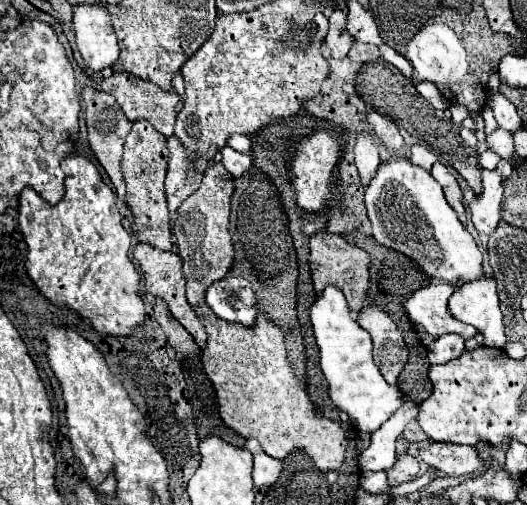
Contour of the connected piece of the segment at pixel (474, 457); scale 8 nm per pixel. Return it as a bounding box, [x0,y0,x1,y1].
[419,442,485,476]

